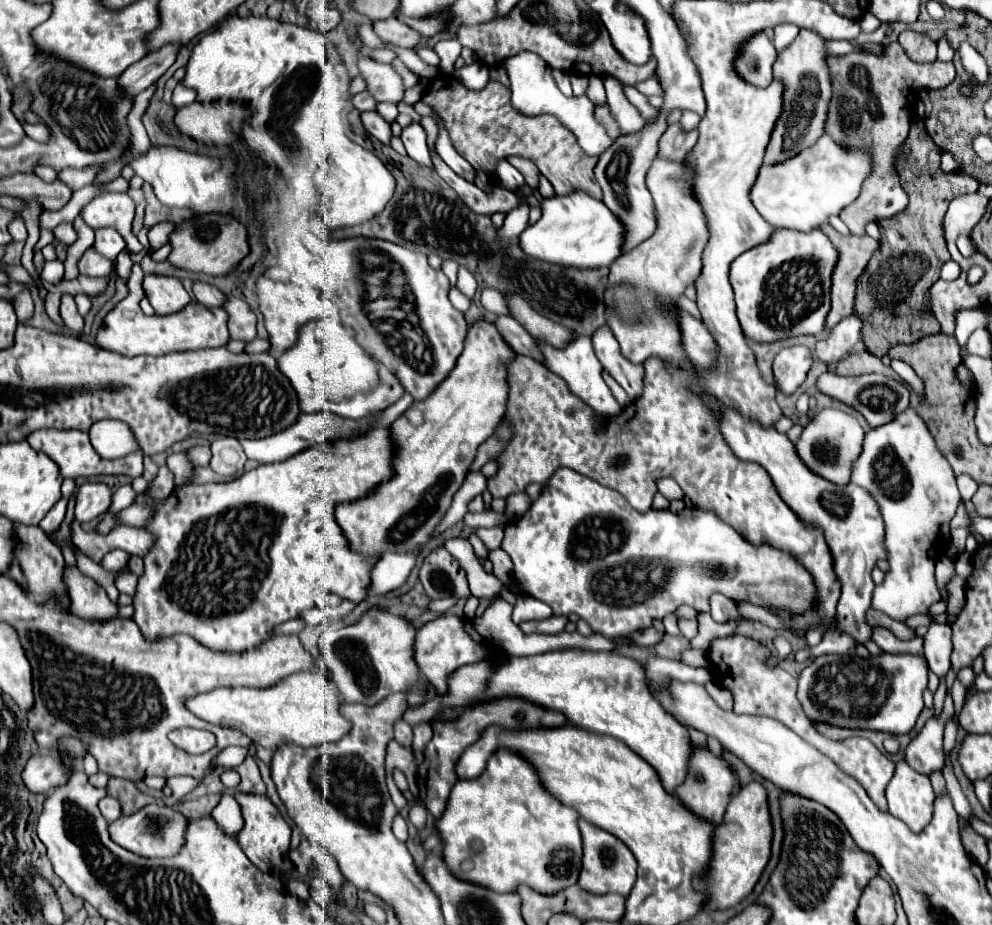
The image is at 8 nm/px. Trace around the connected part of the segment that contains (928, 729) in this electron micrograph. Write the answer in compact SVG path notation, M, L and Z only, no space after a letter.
M947 691L945 707L939 719L929 719L925 727L919 731L919 735L909 743L905 749L905 761L919 773L929 775L943 767L945 755L943 755L943 727L945 721L953 715L953 699Z

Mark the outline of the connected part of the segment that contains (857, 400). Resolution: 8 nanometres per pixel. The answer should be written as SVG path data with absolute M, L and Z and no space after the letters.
M825 373L817 381L817 389L825 395L831 395L831 397L855 407L867 419L867 423L871 427L879 427L887 421L893 421L909 405L909 391L903 389L901 381L889 379L885 375L875 375L875 373L859 375L859 377L841 377L841 375Z

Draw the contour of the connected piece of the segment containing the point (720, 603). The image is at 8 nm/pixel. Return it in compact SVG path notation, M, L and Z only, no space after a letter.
M719 593L711 595L711 617L717 623L727 623L727 621L745 621L745 617L739 613L737 603L731 601L729 597L723 597Z

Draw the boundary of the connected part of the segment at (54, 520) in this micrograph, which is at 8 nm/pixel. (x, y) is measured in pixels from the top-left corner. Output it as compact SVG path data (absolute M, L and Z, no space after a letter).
M67 499L57 501L51 507L51 511L45 515L45 519L39 523L39 527L45 531L47 537L51 537L59 529L59 525L63 523L63 519L65 519L65 507L67 507Z

